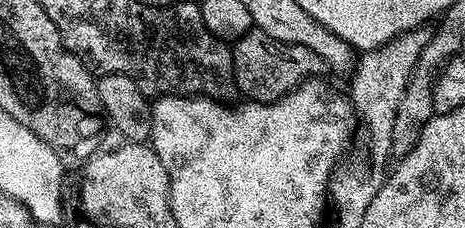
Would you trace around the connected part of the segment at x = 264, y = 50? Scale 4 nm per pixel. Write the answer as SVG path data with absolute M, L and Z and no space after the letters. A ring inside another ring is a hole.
M260 30L248 32L232 41L231 51L237 91L249 102L274 104L306 80L320 77L323 72L319 54L307 50L307 46L279 42Z

